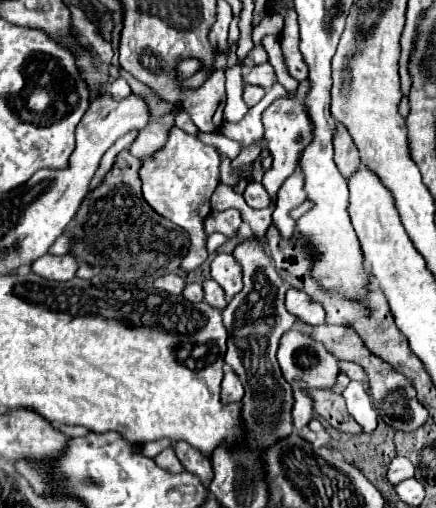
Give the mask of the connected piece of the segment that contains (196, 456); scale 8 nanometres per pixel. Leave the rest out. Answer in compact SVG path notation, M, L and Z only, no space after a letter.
M178 443L174 447L174 451L176 451L176 457L180 459L184 471L196 475L202 481L202 485L208 487L212 481L212 475L214 475L210 461L206 461L198 451L192 451L192 447L188 447L188 443Z

